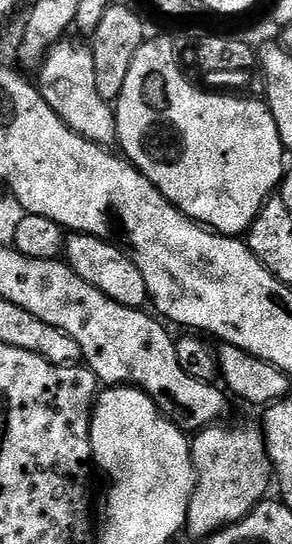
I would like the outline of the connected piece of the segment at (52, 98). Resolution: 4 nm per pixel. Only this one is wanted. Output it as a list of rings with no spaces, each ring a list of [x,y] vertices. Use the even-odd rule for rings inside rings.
[[[61,40],[45,55],[39,67],[40,82],[38,89],[41,96],[50,104],[50,108],[63,120],[75,134],[86,140],[96,142],[108,148],[117,141],[115,109],[102,96],[94,84],[94,56],[91,45],[80,42]]]

